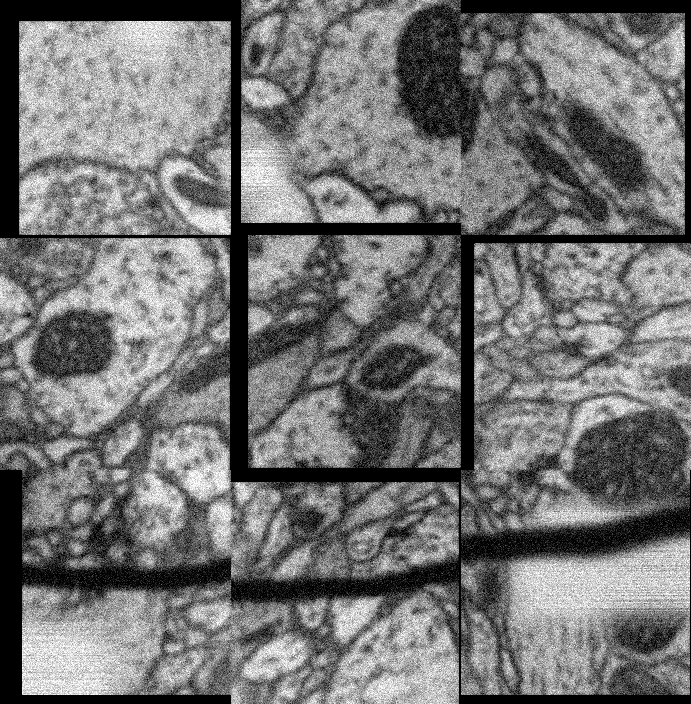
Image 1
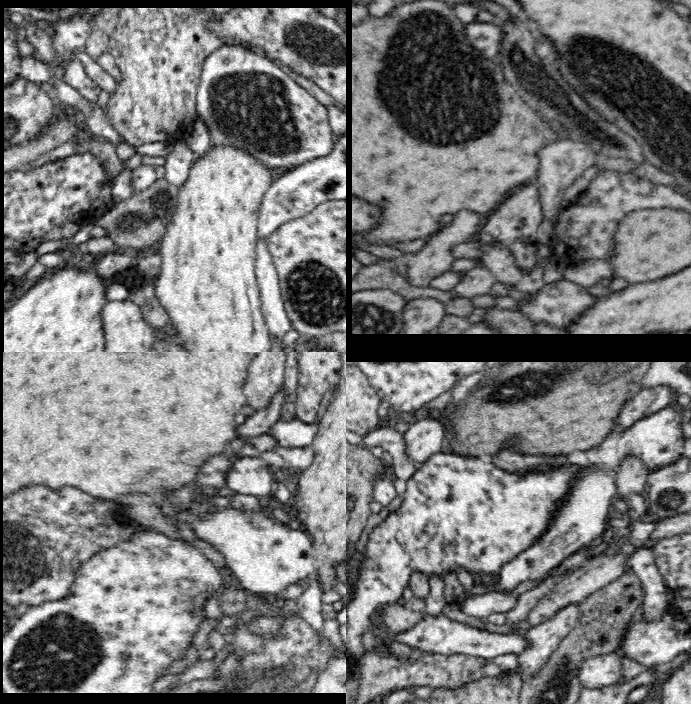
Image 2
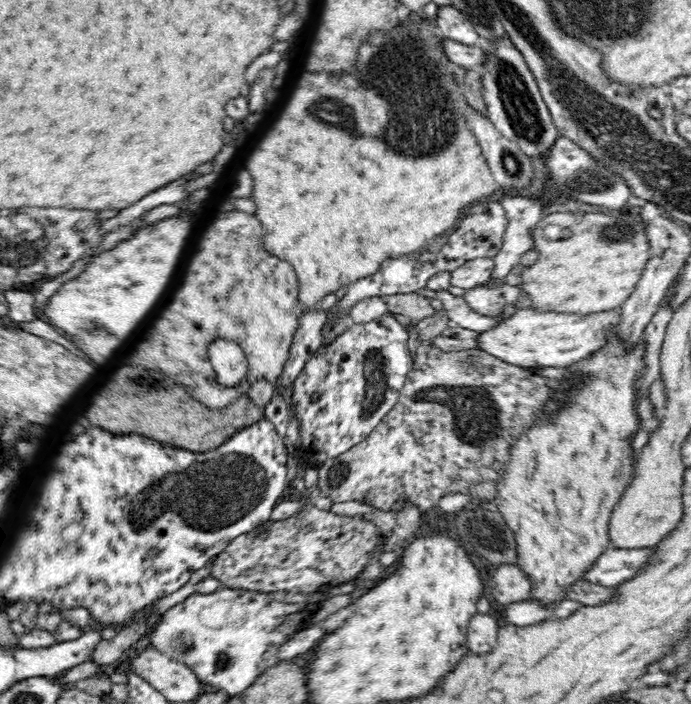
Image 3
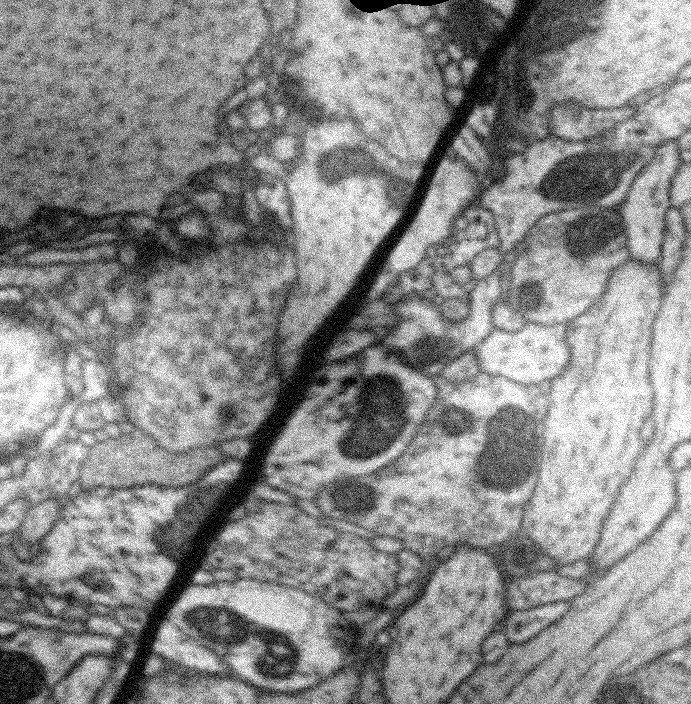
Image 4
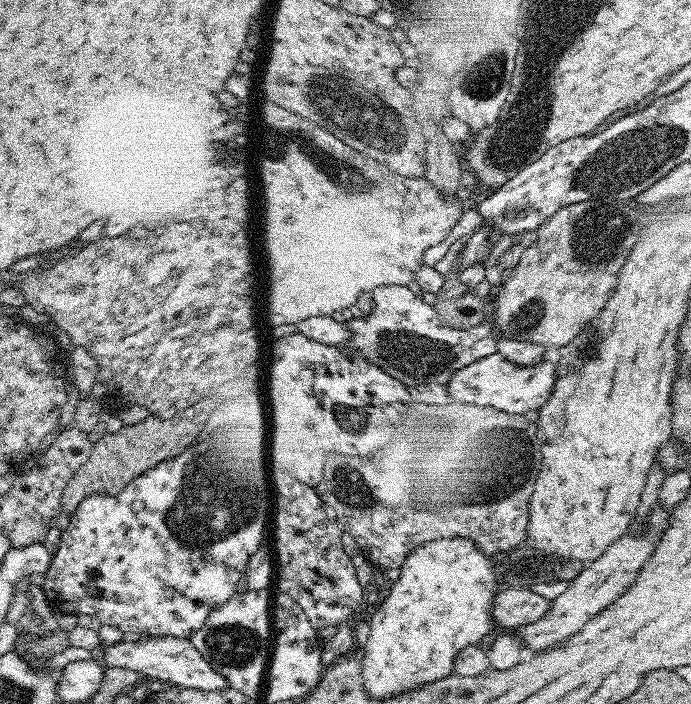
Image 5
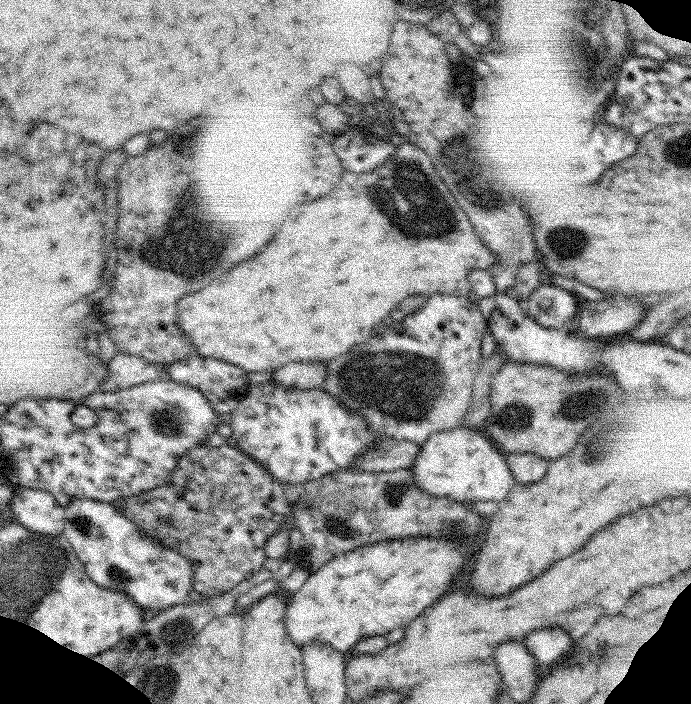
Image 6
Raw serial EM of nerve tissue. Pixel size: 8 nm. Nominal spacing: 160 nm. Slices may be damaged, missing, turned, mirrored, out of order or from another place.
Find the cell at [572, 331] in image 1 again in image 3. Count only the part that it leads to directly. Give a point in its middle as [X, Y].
[463, 317]

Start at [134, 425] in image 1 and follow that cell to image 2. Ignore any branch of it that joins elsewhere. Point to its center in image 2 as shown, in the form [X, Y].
[427, 437]

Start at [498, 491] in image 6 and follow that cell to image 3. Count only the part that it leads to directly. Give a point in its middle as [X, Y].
[532, 339]

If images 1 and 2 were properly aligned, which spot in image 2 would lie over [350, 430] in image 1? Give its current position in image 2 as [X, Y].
[31, 54]

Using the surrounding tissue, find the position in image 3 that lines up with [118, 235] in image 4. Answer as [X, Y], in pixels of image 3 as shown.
[83, 250]

